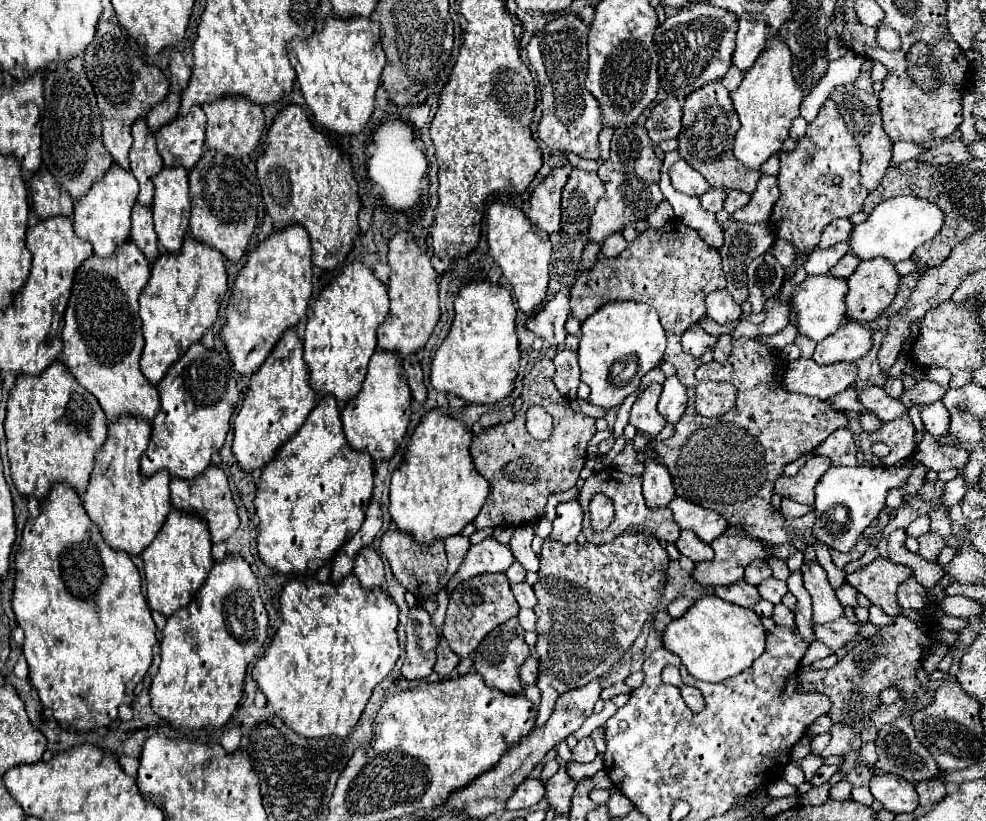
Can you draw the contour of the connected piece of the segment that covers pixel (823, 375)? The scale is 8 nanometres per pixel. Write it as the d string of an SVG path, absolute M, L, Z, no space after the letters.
M798 359L786 365L782 387L790 393L802 393L816 399L828 399L844 391L856 381L858 367L854 363L818 365L814 359Z

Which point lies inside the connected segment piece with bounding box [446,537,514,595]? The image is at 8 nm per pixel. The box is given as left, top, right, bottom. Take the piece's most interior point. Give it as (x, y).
(489, 556)

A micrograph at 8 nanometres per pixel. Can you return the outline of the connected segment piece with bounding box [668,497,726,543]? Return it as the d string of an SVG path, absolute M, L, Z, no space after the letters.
M674 499L668 505L680 529L694 531L704 543L712 543L726 529L726 519L710 509L698 507L686 499Z

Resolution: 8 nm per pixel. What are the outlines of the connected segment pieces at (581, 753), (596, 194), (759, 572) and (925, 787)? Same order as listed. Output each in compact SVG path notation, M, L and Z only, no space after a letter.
M584 737L578 741L578 745L572 749L572 761L576 763L590 763L594 761L596 757L596 747L594 747L594 741L590 737Z
M574 169L562 191L562 207L596 207L604 195L604 183L598 173Z
M756 559L744 571L744 581L750 583L750 585L758 585L760 581L764 581L768 577L772 577L772 569L770 569L766 559Z
M922 781L916 785L916 793L920 797L920 805L934 805L946 797L942 781Z

